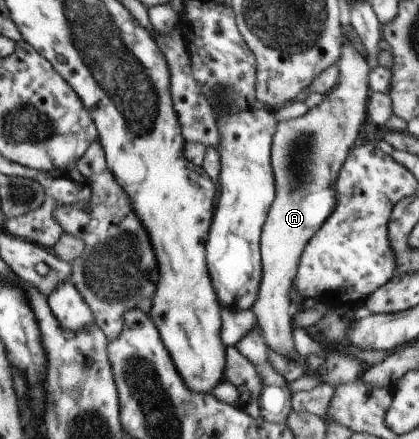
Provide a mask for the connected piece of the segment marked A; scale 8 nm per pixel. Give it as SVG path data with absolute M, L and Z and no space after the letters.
M344 41L337 66L340 70L338 85L328 92L319 106L309 109L304 116L278 121L272 140L276 195L262 228L262 283L252 311L267 347L284 357L294 357L289 290L298 271L300 255L306 243L330 217L336 203L335 185L340 168L354 147L361 126L369 124L366 110L370 61Z

